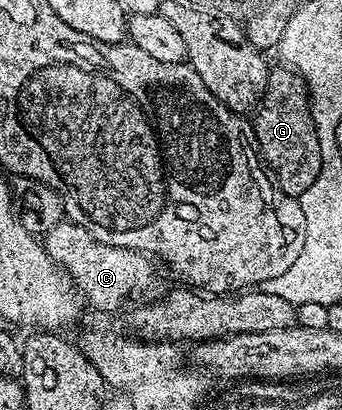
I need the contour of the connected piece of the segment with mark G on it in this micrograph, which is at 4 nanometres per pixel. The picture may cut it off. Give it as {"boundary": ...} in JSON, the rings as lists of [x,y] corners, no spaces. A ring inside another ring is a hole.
{"boundary":[[[289,67],[281,68],[271,68],[252,124],[256,148],[277,188],[287,197],[298,199],[312,187],[312,183],[316,183],[316,175],[320,175],[324,143],[316,135],[304,79]]]}

